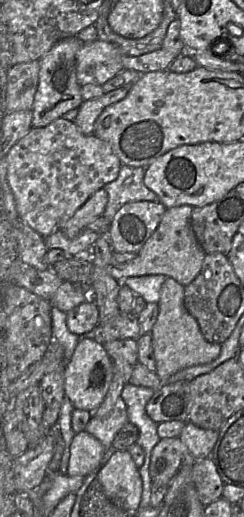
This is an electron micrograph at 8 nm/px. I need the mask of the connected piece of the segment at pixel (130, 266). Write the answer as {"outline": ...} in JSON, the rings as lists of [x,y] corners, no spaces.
{"outline":[[[190,205],[167,208],[157,229],[136,254],[136,257],[129,262],[118,263],[113,257],[115,251],[109,233],[100,234],[93,244],[95,252],[93,264],[105,270],[116,280],[162,274],[175,279],[183,286],[190,284],[199,274],[206,256],[191,226],[192,209],[193,207]]]}

